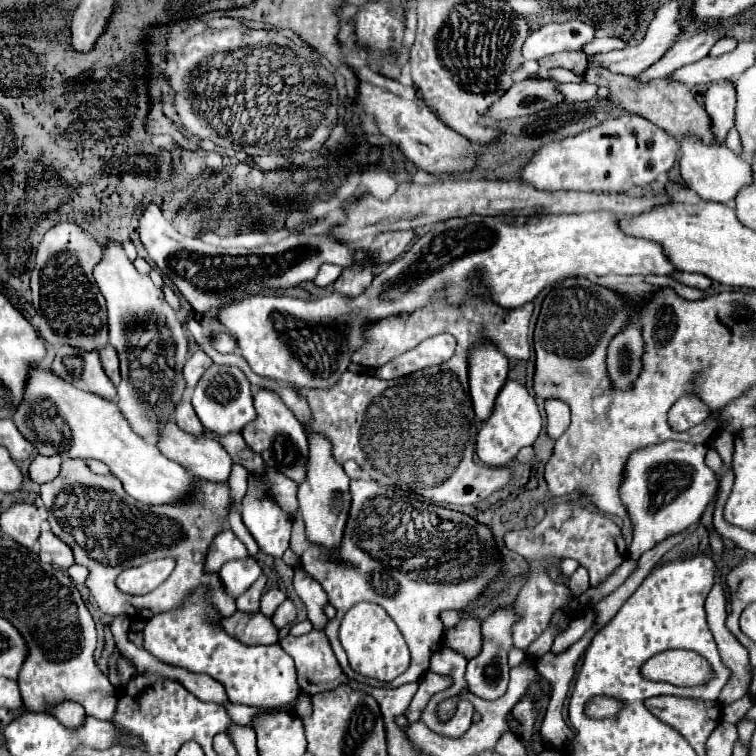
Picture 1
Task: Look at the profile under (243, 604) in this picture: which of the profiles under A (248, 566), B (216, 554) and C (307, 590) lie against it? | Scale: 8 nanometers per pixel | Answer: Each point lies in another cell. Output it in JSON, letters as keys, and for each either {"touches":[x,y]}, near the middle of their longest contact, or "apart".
{"A":{"touches":[249,585]},"B":"apart","C":"apart"}

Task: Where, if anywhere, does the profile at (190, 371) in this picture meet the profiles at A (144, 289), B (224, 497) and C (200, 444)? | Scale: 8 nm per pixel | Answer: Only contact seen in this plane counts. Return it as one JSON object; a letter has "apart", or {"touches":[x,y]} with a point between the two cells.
{"A":{"touches":[183,376]},"B":"apart","C":"apart"}

